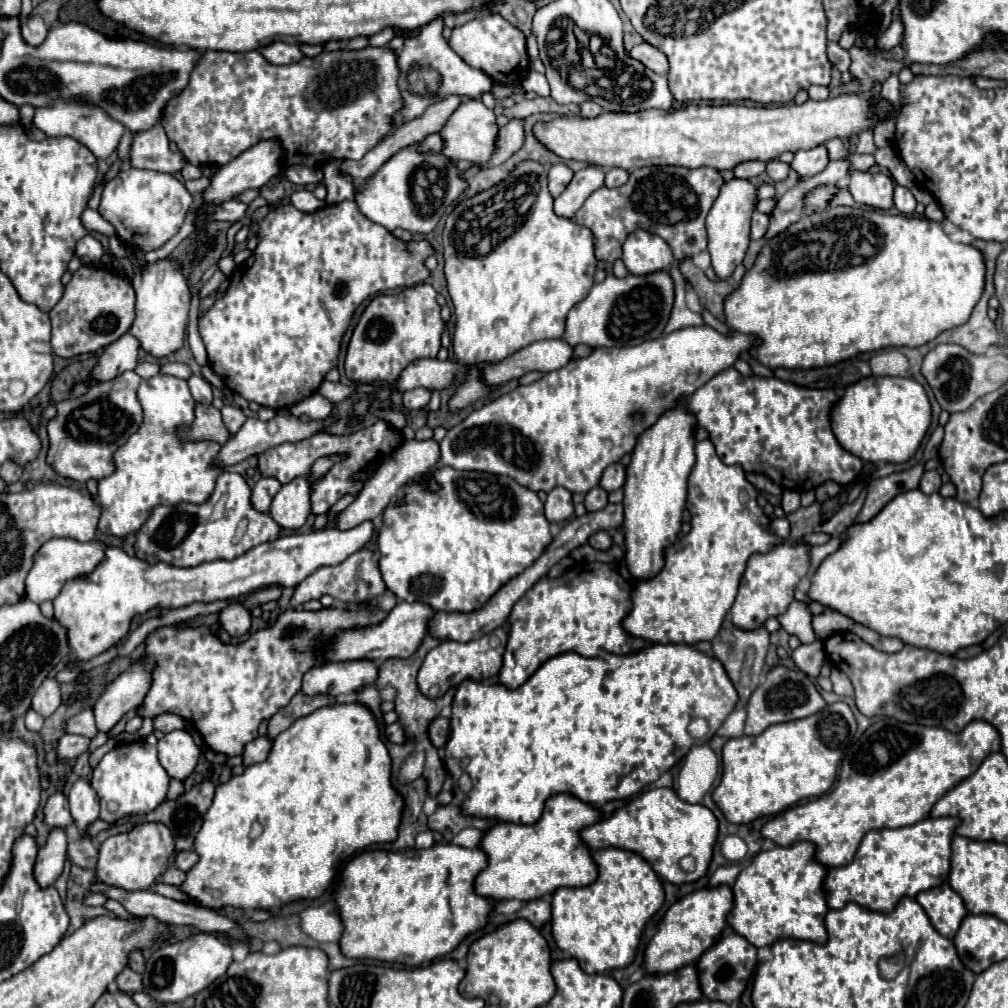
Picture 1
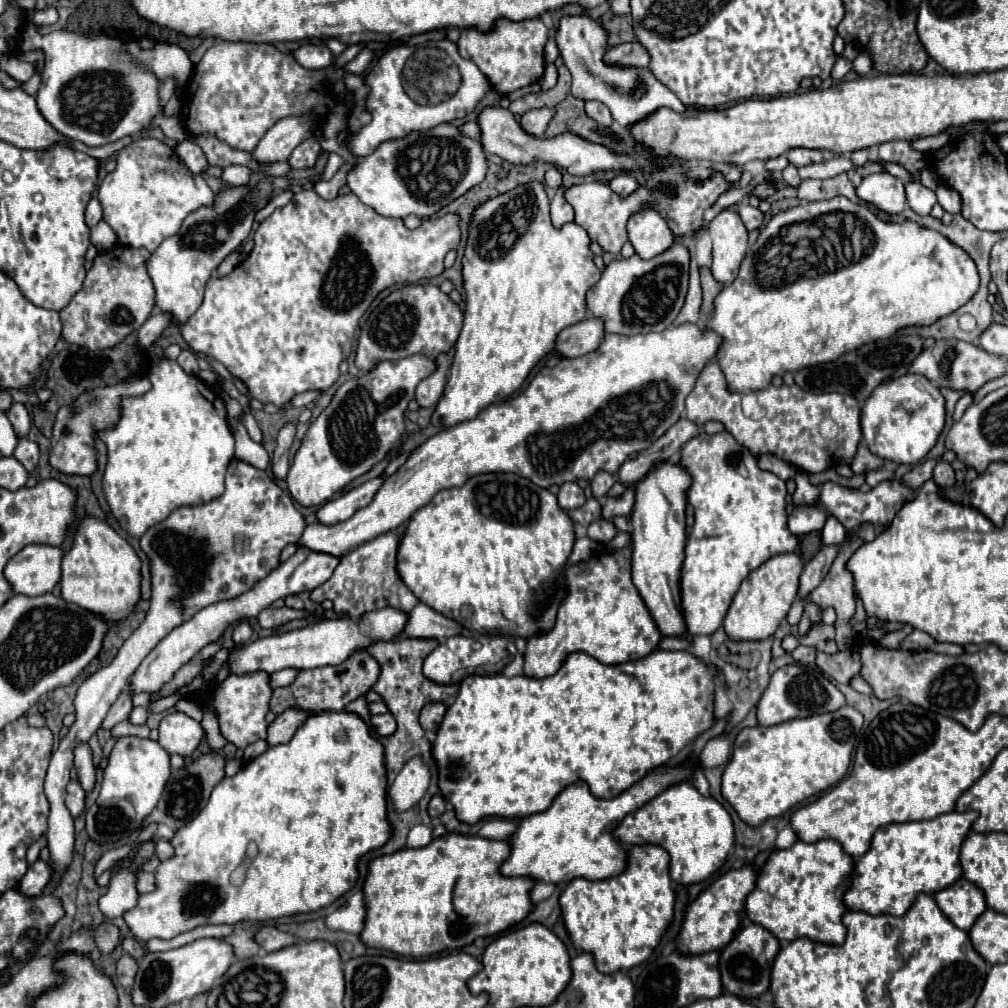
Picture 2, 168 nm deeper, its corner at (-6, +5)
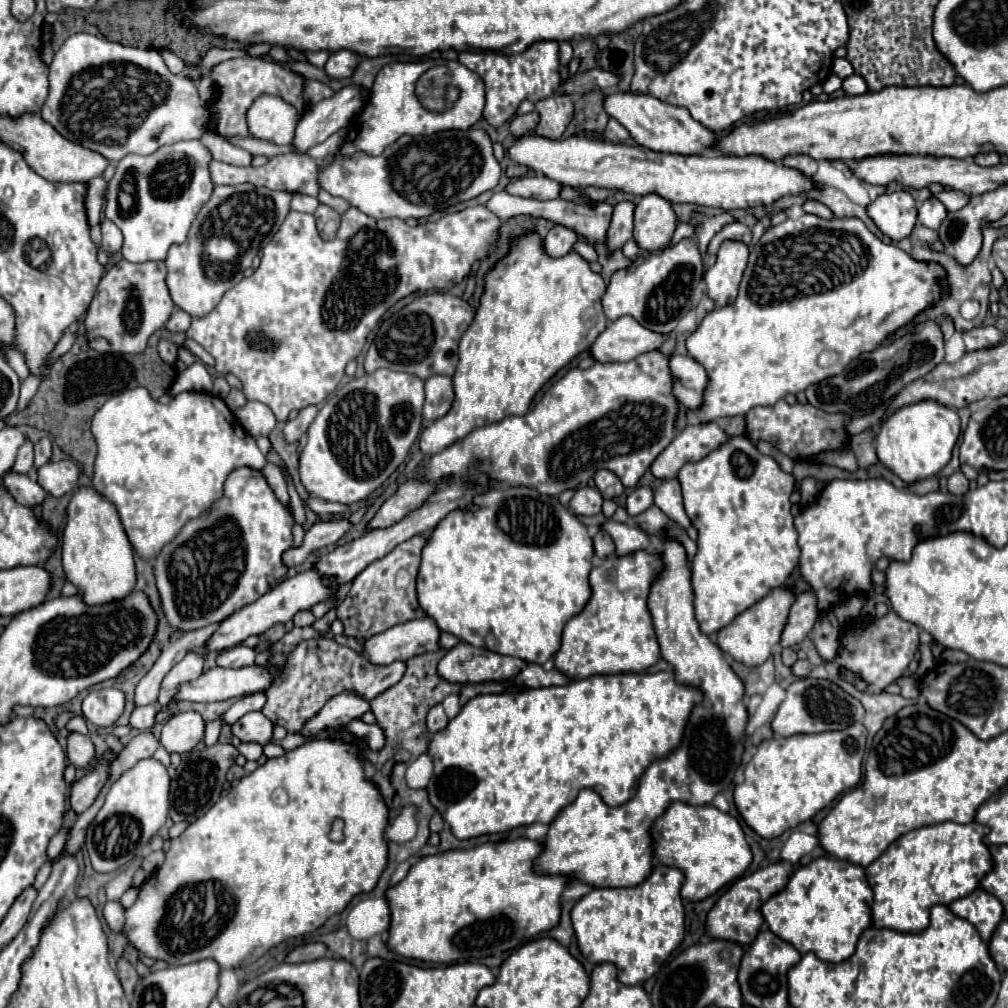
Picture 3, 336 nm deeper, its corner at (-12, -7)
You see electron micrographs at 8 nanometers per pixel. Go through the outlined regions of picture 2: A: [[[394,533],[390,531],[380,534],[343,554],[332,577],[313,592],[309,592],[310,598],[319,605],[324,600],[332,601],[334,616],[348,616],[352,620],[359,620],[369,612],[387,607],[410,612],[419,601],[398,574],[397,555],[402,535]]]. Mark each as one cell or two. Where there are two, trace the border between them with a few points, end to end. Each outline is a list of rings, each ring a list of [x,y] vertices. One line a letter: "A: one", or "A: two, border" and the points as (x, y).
A: one

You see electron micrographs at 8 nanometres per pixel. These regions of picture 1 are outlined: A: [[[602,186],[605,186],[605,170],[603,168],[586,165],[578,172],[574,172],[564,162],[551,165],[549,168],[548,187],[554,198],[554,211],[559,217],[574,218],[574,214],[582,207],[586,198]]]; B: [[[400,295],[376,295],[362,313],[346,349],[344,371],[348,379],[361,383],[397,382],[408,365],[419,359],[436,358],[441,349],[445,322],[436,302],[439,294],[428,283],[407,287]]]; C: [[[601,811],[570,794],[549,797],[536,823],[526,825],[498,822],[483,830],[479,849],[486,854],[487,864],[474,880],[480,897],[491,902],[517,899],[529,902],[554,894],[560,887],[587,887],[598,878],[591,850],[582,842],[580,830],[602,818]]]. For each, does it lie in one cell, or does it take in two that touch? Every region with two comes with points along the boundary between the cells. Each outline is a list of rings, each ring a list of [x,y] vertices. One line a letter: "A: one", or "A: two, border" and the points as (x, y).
A: two, border (575, 172), (565, 188), (554, 198)
B: one
C: one

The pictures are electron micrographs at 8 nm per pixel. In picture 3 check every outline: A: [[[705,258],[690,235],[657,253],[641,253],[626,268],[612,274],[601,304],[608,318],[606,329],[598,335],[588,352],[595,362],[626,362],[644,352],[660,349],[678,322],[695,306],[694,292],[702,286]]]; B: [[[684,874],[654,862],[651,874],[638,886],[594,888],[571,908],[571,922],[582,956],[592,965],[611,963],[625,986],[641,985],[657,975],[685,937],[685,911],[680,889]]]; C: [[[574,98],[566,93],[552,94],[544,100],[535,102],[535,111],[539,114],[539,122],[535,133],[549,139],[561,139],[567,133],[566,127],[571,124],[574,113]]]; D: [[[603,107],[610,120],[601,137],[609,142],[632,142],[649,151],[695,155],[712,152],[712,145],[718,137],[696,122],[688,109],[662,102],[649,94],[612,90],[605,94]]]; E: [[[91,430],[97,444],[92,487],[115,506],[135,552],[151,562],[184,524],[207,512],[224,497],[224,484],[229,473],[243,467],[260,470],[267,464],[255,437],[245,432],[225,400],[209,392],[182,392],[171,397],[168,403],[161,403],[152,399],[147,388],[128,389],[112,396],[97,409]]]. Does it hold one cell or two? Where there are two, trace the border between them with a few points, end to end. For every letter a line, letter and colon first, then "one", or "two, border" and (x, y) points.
A: two, border (608, 321), (622, 315), (630, 315), (646, 328), (659, 333), (665, 338)
B: one
C: one
D: two, border (610, 118), (613, 117), (628, 132), (630, 141)
E: one

